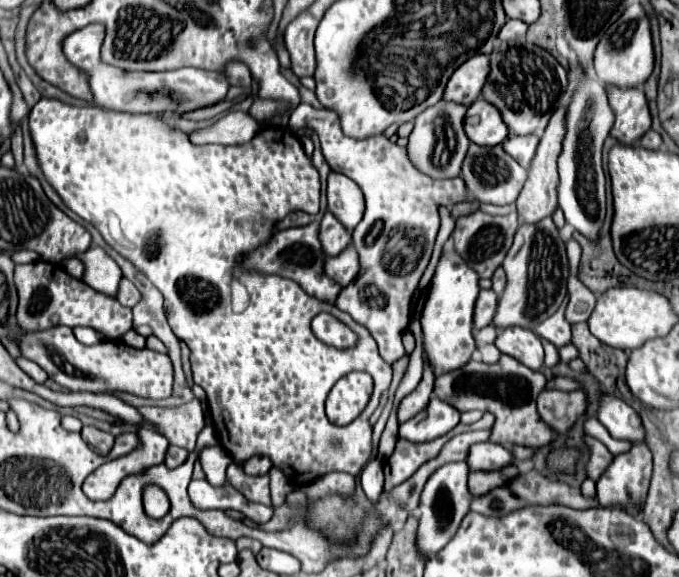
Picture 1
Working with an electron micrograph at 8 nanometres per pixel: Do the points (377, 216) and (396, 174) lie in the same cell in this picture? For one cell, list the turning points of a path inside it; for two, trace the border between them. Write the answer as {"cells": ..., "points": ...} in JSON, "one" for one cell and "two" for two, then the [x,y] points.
{"cells":"one","points":[[375,200]]}

